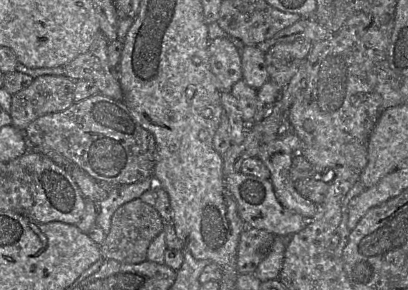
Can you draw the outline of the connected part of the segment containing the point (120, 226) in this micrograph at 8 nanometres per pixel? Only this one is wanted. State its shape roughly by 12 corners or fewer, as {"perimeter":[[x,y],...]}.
{"perimeter":[[140,198],[113,213],[101,257],[146,260],[164,223]]}

